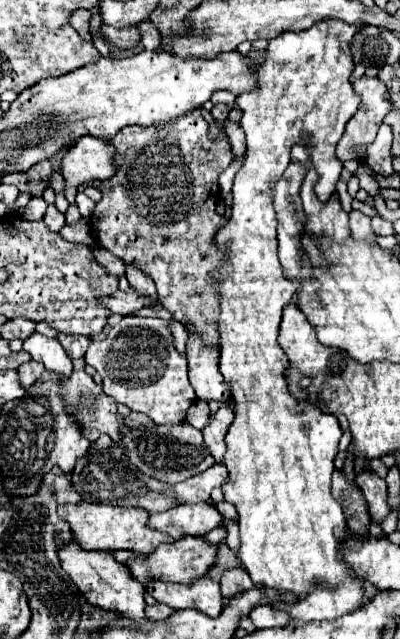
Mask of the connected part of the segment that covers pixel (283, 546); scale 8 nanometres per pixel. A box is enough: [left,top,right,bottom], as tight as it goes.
[211,20,365,622]

